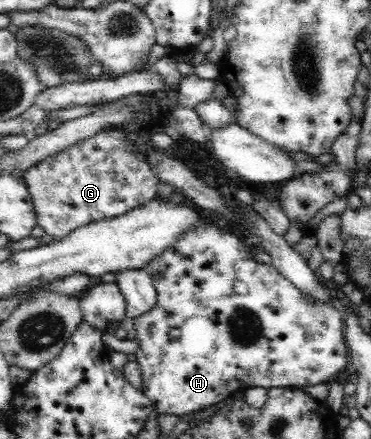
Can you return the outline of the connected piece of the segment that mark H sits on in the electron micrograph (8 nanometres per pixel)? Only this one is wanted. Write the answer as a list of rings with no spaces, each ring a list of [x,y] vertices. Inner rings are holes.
[[[205,222],[203,225],[189,230],[179,236],[177,243],[173,247],[167,248],[161,255],[153,258],[147,264],[147,271],[151,273],[154,286],[157,290],[157,303],[155,307],[147,312],[132,319],[132,326],[136,330],[135,339],[138,348],[134,352],[136,362],[142,373],[142,385],[140,387],[143,396],[150,402],[151,409],[156,411],[160,418],[162,415],[180,417],[195,411],[200,411],[205,407],[220,403],[230,394],[237,391],[248,390],[249,388],[262,387],[272,389],[281,387],[282,389],[293,388],[295,386],[309,387],[315,384],[325,383],[331,376],[345,368],[349,359],[349,351],[344,342],[344,323],[342,312],[338,311],[332,303],[322,303],[310,299],[302,294],[296,287],[290,284],[271,264],[261,263],[252,259],[248,255],[248,248],[242,243],[242,239],[236,237],[232,231],[220,228],[218,224]],[[234,282],[244,282],[248,286],[247,294],[237,294],[234,291]]]

